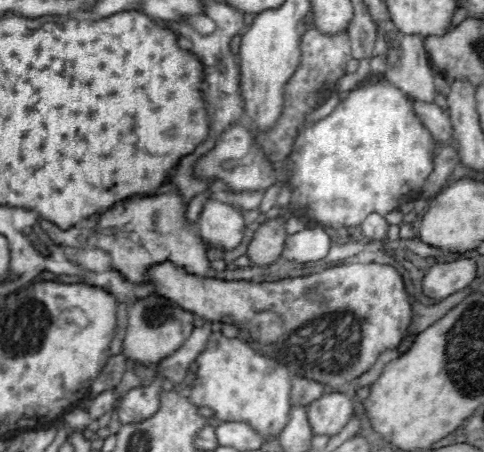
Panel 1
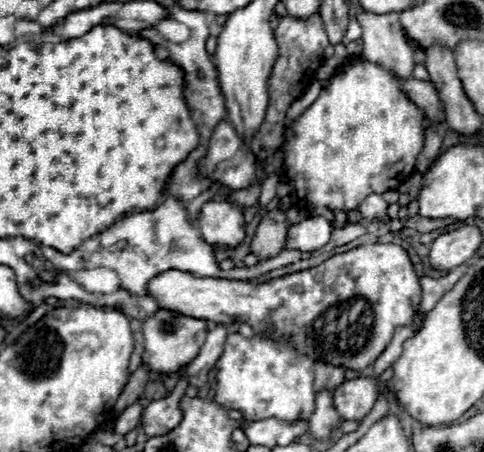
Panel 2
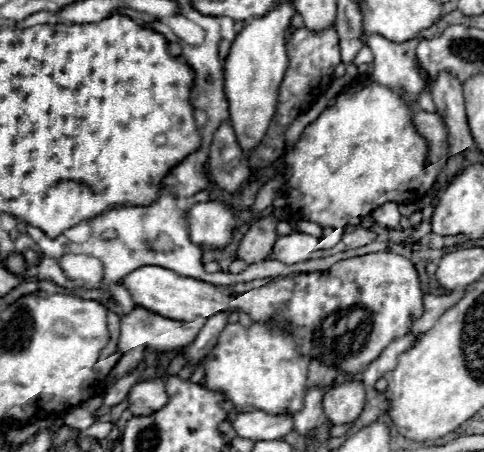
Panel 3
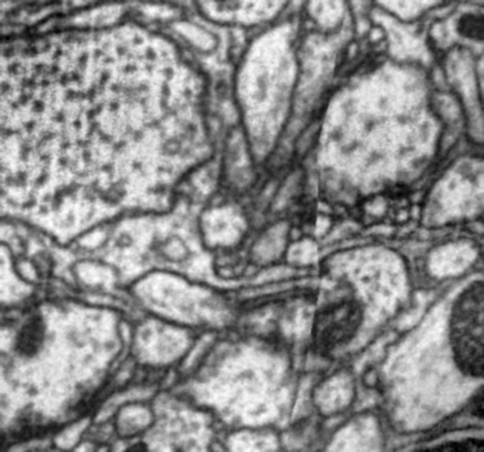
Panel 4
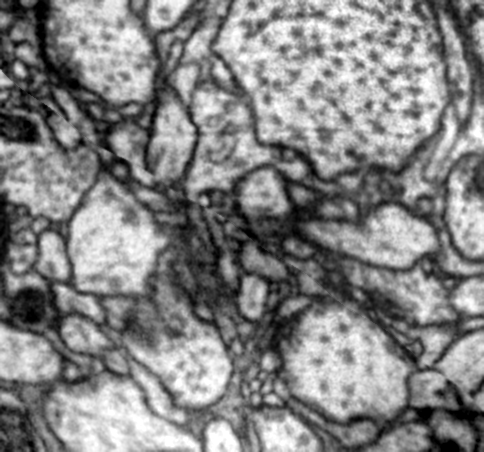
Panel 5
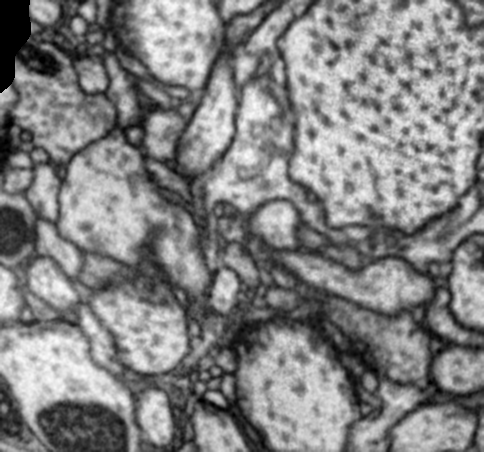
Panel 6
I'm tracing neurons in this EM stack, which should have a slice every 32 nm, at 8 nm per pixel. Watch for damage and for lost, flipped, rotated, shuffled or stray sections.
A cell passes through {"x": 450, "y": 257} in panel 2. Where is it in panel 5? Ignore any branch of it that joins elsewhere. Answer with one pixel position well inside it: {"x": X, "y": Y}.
{"x": 220, "y": 443}

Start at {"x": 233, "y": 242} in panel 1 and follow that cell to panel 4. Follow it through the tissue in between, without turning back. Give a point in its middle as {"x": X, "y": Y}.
{"x": 223, "y": 227}

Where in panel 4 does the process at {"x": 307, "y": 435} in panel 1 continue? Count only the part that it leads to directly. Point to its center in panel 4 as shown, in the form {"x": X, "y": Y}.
{"x": 301, "y": 408}

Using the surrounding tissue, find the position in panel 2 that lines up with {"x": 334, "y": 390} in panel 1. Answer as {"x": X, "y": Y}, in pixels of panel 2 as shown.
{"x": 355, "y": 376}

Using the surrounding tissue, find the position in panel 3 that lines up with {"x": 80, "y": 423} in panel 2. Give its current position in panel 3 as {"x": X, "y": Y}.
{"x": 67, "y": 392}

